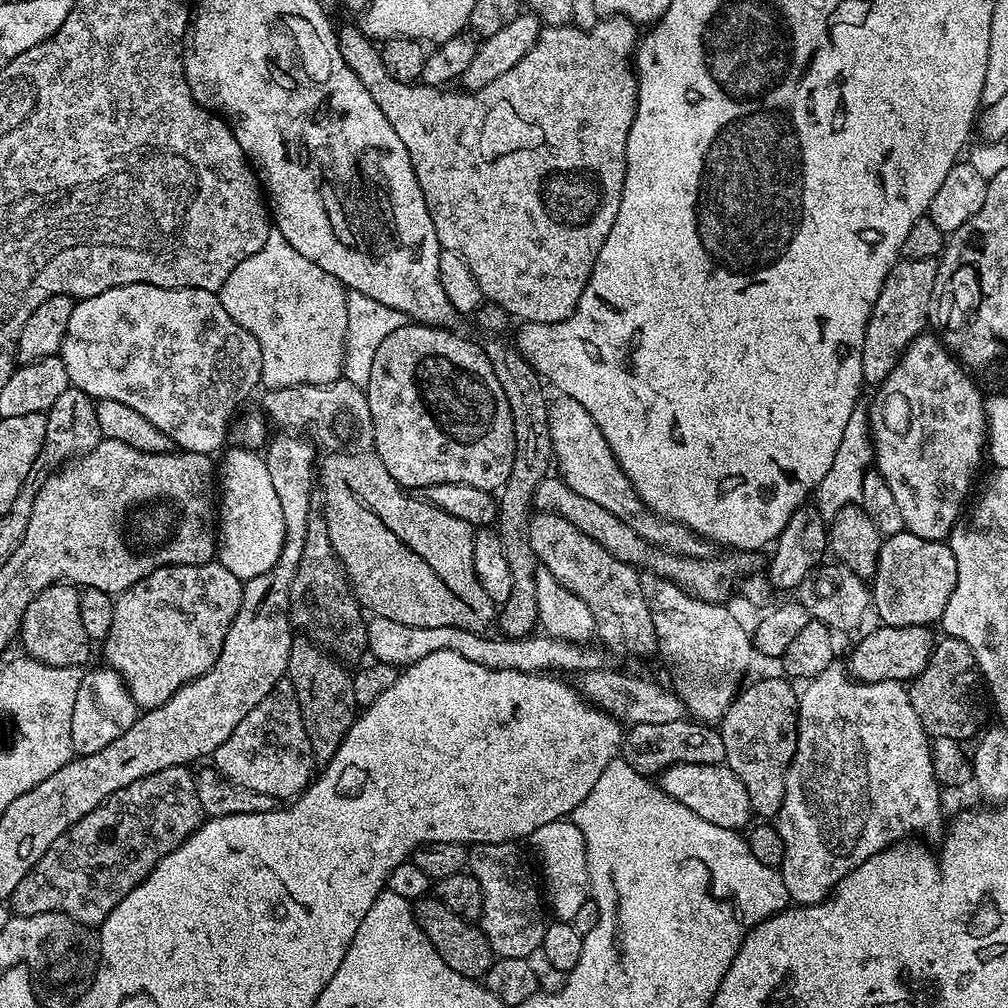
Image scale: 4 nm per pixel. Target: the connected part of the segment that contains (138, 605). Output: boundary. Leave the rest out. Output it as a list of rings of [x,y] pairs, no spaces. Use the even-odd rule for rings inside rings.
[[[209,562],[168,564],[115,597],[114,620],[102,642],[103,663],[124,679],[137,709],[162,706],[178,689],[214,666],[243,593],[242,581],[226,566]]]

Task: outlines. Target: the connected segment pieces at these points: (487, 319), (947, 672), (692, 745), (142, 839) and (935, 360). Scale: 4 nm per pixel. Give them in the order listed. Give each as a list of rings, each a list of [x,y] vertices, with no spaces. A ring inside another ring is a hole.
[[[484,304],[479,305],[474,312],[474,318],[476,318],[477,326],[485,333],[484,340],[481,339],[480,345],[489,358],[491,365],[494,366],[494,376],[498,378],[498,384],[502,388],[502,392],[506,394],[506,400],[511,410],[511,421],[514,424],[514,467],[510,469],[510,478],[506,478],[504,487],[499,489],[498,515],[494,521],[495,527],[500,534],[502,550],[506,550],[506,562],[510,562],[510,578],[514,581],[514,586],[510,589],[510,598],[506,598],[506,602],[499,605],[498,628],[500,624],[499,631],[505,636],[531,636],[538,628],[538,602],[536,601],[536,570],[538,561],[534,553],[532,553],[532,547],[528,541],[530,538],[528,521],[534,515],[532,507],[534,490],[538,488],[538,482],[542,482],[542,478],[549,475],[550,469],[554,464],[549,434],[549,401],[548,397],[546,398],[544,394],[546,388],[540,376],[526,362],[524,356],[517,350],[515,343],[509,337],[508,339],[506,338],[504,334],[506,326],[500,322],[500,319],[502,319],[500,308],[496,304],[491,304],[489,307]]]
[[[944,636],[935,641],[930,662],[926,662],[926,670],[922,670],[922,674],[918,674],[916,679],[911,681],[908,697],[910,698],[910,706],[914,706],[914,714],[918,714],[918,718],[929,737],[941,736],[967,742],[968,739],[971,741],[981,731],[980,723],[984,720],[984,700],[986,704],[986,685],[984,677],[980,675],[980,667],[976,665],[976,659],[970,646],[966,646],[966,642],[962,642],[958,638]]]
[[[691,718],[655,726],[634,724],[623,733],[622,758],[630,766],[634,766],[634,770],[638,770],[643,776],[652,778],[675,764],[724,764],[726,745],[722,742],[722,734],[719,727],[703,724]]]
[[[187,767],[167,768],[146,774],[146,778],[138,778],[138,782],[130,782],[130,786],[122,786],[122,790],[110,794],[97,808],[90,810],[86,818],[78,818],[78,822],[74,822],[66,834],[50,842],[50,850],[46,850],[46,854],[34,862],[30,874],[18,882],[10,898],[11,911],[18,916],[62,912],[78,924],[99,926],[110,910],[114,910],[114,906],[118,906],[118,902],[122,902],[122,898],[126,898],[134,886],[152,873],[156,863],[182,846],[182,842],[194,835],[201,823],[202,809],[196,793],[196,781]]]
[[[921,334],[914,338],[914,342],[910,342],[908,349],[900,355],[894,370],[890,370],[890,374],[875,389],[876,397],[873,398],[872,404],[870,403],[868,423],[871,425],[875,471],[879,472],[882,478],[886,478],[886,486],[890,486],[890,494],[894,494],[898,510],[902,510],[905,529],[918,534],[918,538],[947,541],[956,521],[961,519],[963,508],[960,507],[960,499],[965,496],[964,491],[968,486],[972,468],[975,468],[976,460],[981,460],[986,455],[988,416],[984,413],[986,396],[985,393],[980,393],[981,385],[973,379],[969,369],[953,355],[939,335],[928,335]],[[892,460],[968,460],[968,470],[958,488],[932,490],[932,494],[918,490],[916,496],[906,490],[896,490],[896,472]]]

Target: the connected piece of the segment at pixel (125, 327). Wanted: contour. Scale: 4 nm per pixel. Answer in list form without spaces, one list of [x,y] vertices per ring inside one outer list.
[[[127,284],[111,288],[102,294],[77,299],[72,305],[70,324],[66,326],[58,355],[66,368],[68,383],[71,387],[82,390],[87,396],[91,396],[97,401],[114,399],[116,402],[122,402],[125,406],[130,406],[131,410],[136,410],[142,414],[146,421],[156,426],[163,434],[168,435],[177,449],[186,452],[219,453],[225,447],[230,436],[230,421],[228,422],[228,419],[232,415],[234,415],[233,417],[237,415],[236,407],[256,387],[259,389],[262,384],[260,378],[262,374],[262,350],[258,346],[254,334],[242,330],[242,326],[238,326],[238,322],[234,322],[234,318],[230,318],[230,314],[226,314],[217,293],[201,288],[163,288],[153,284]]]

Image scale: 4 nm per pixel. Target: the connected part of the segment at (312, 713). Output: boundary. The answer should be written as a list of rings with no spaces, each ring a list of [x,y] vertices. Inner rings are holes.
[[[307,638],[293,639],[286,678],[294,686],[313,757],[320,762],[327,762],[335,754],[358,715],[352,676],[344,668],[347,667],[321,645]]]

